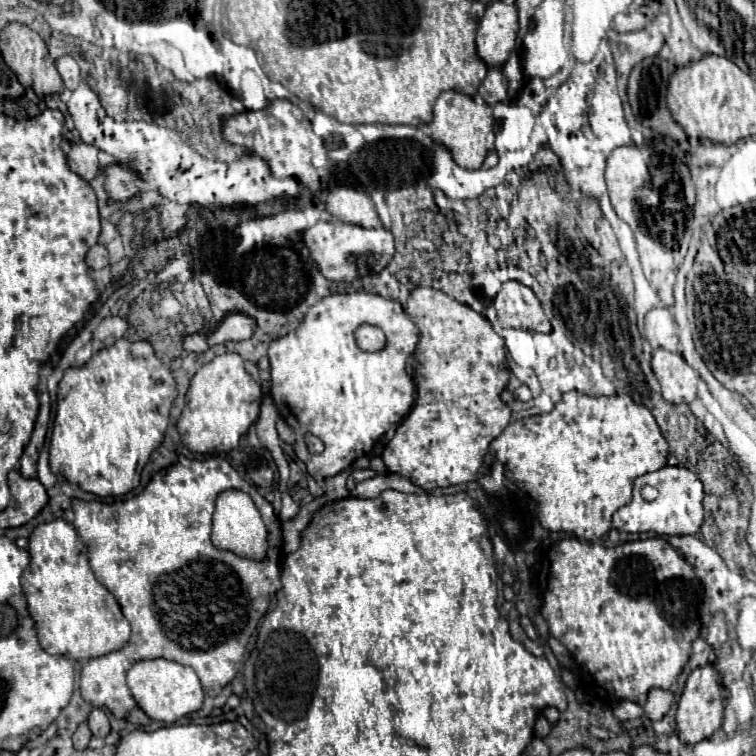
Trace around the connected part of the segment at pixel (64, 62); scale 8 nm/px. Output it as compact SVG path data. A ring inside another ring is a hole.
M62 56L56 60L56 68L68 90L76 90L80 84L80 68L72 56Z

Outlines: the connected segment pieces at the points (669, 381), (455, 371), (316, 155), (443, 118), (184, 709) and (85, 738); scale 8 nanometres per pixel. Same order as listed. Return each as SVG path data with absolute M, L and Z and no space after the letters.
M658 348L652 352L652 370L662 386L662 396L672 404L690 404L696 398L698 372L678 352Z
M418 286L410 292L408 296L408 304L406 304L406 312L408 316L412 318L412 322L416 324L418 328L418 344L416 344L416 350L414 350L414 358L418 360L418 368L416 368L416 392L418 392L418 400L414 402L414 408L410 410L410 414L402 420L402 424L396 428L396 434L394 438L388 442L388 448L384 450L382 454L382 460L388 468L388 472L392 474L398 474L398 476L404 476L408 480L412 480L416 486L420 488L438 488L438 486L452 486L452 484L464 484L464 482L475 481L479 477L480 466L482 466L482 460L486 456L486 450L488 450L488 444L500 436L500 432L506 428L506 424L510 422L510 406L502 402L500 394L502 390L508 386L508 380L510 380L510 368L508 368L508 358L506 358L506 346L504 346L504 340L494 332L494 328L490 326L490 322L476 314L472 308L452 300L450 296L446 296L444 292L440 290L434 290L434 288L426 288L426 286Z
M274 100L262 112L242 112L226 118L222 134L228 142L240 144L248 148L252 154L258 154L264 160L268 160L274 176L278 178L294 176L298 182L302 182L312 190L314 190L314 180L328 176L334 168L322 138L314 134L310 120L302 114L298 106L294 106L288 100Z
M448 90L442 92L434 104L434 120L430 124L432 140L446 146L454 158L454 162L466 170L476 170L482 166L486 154L494 150L494 116L492 108L484 102L476 102L474 98Z
M164 658L140 660L128 670L126 680L136 704L152 720L162 720L166 724L174 724L178 718L196 712L204 700L204 690L196 672L190 666L184 666L172 660L164 660Z
M86 722L78 724L78 728L76 728L74 736L72 736L74 748L76 748L76 750L86 750L86 748L88 748L88 742L90 742L90 736L92 736L92 734L90 734L88 724L86 724Z

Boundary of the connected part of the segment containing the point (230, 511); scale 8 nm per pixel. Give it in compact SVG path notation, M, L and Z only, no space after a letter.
M226 490L216 500L214 524L212 524L212 544L222 550L230 550L246 558L266 556L266 526L256 510L252 498L242 490Z

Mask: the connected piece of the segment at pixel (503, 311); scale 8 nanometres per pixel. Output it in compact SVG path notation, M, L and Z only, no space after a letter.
M506 282L494 298L494 308L502 328L524 328L530 332L550 332L550 320L546 318L540 300L534 292L520 282Z

